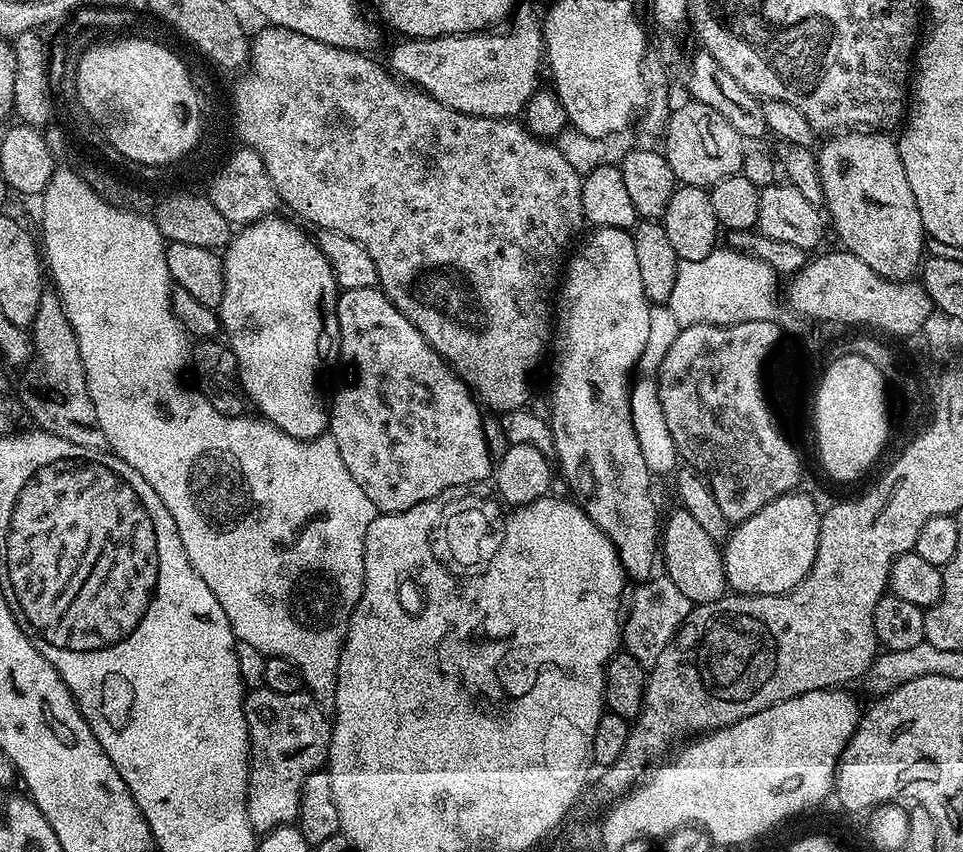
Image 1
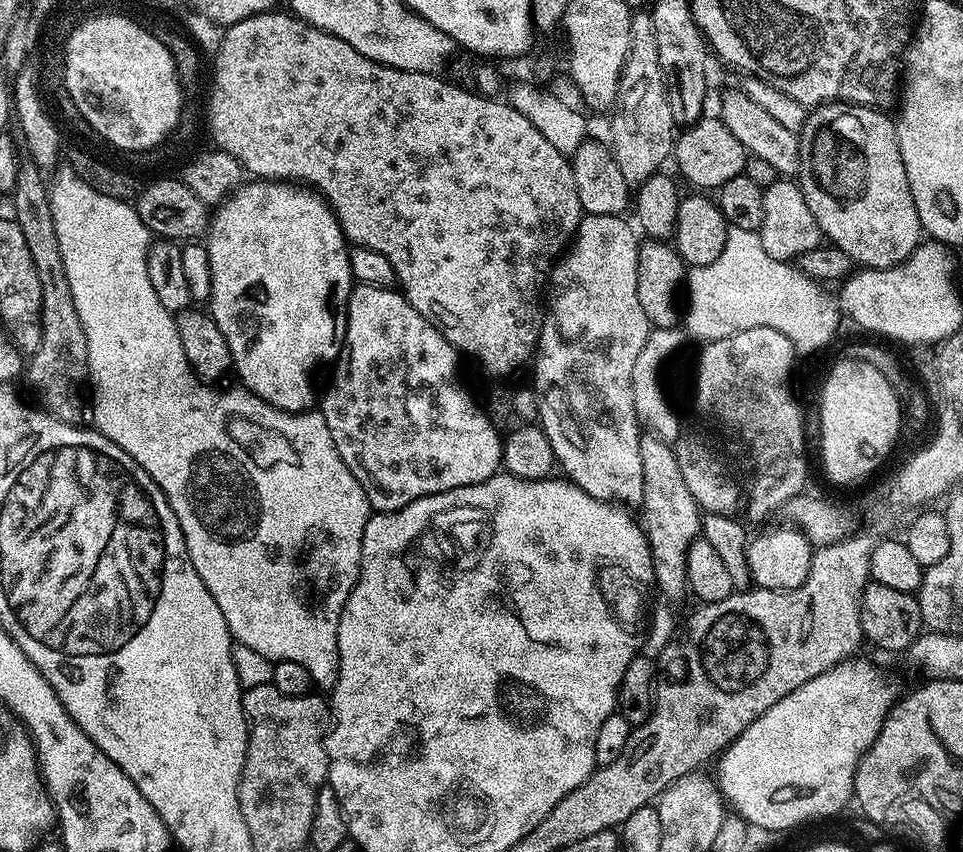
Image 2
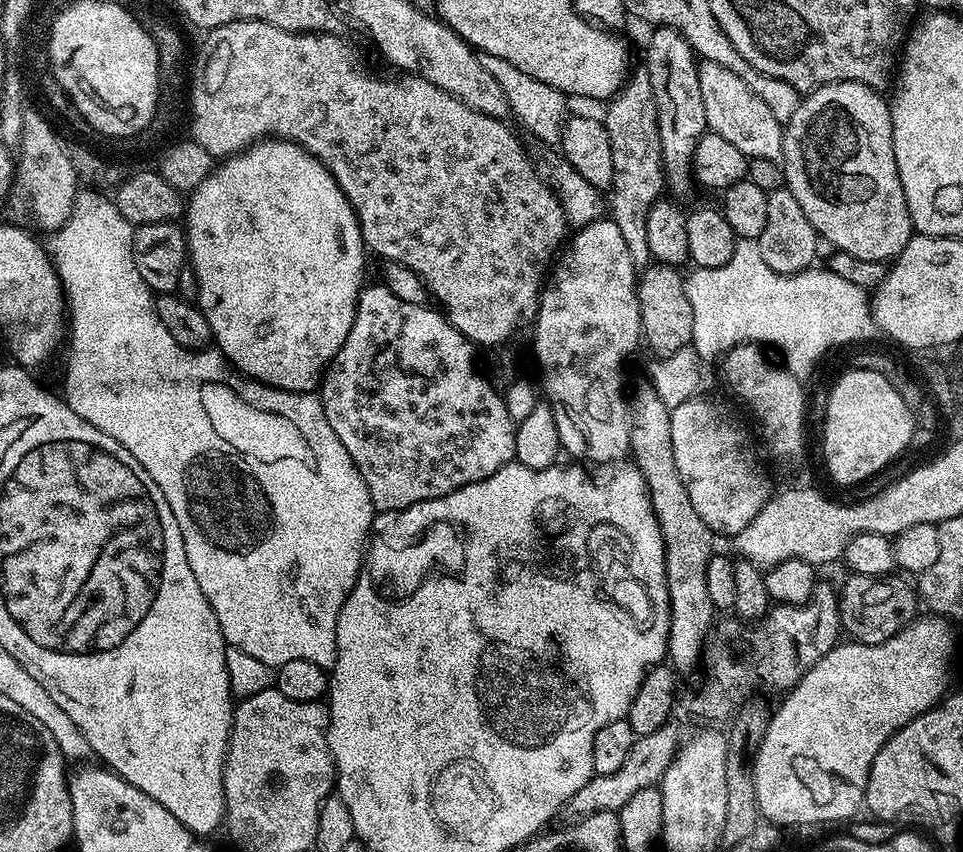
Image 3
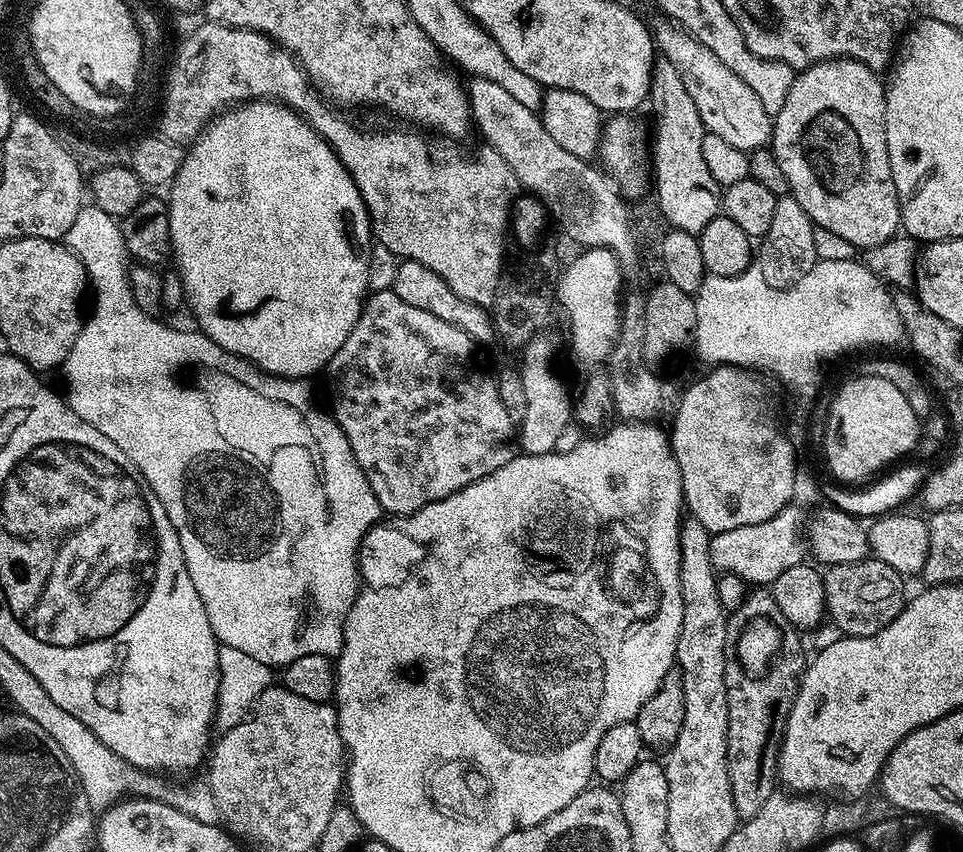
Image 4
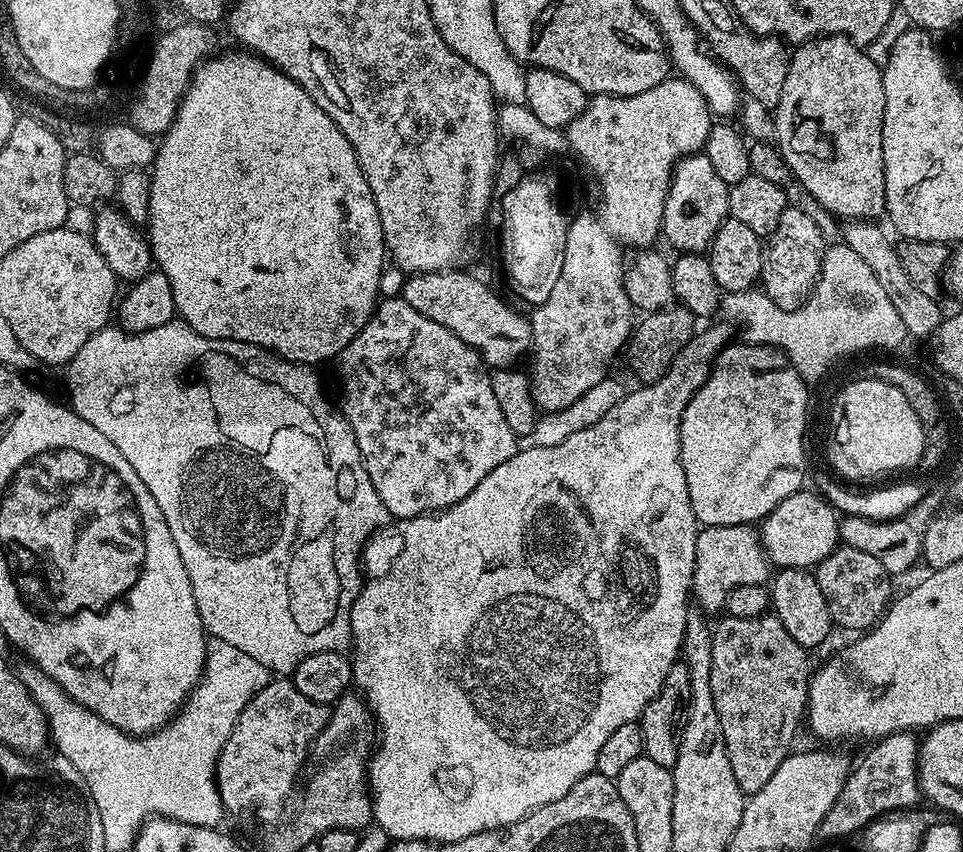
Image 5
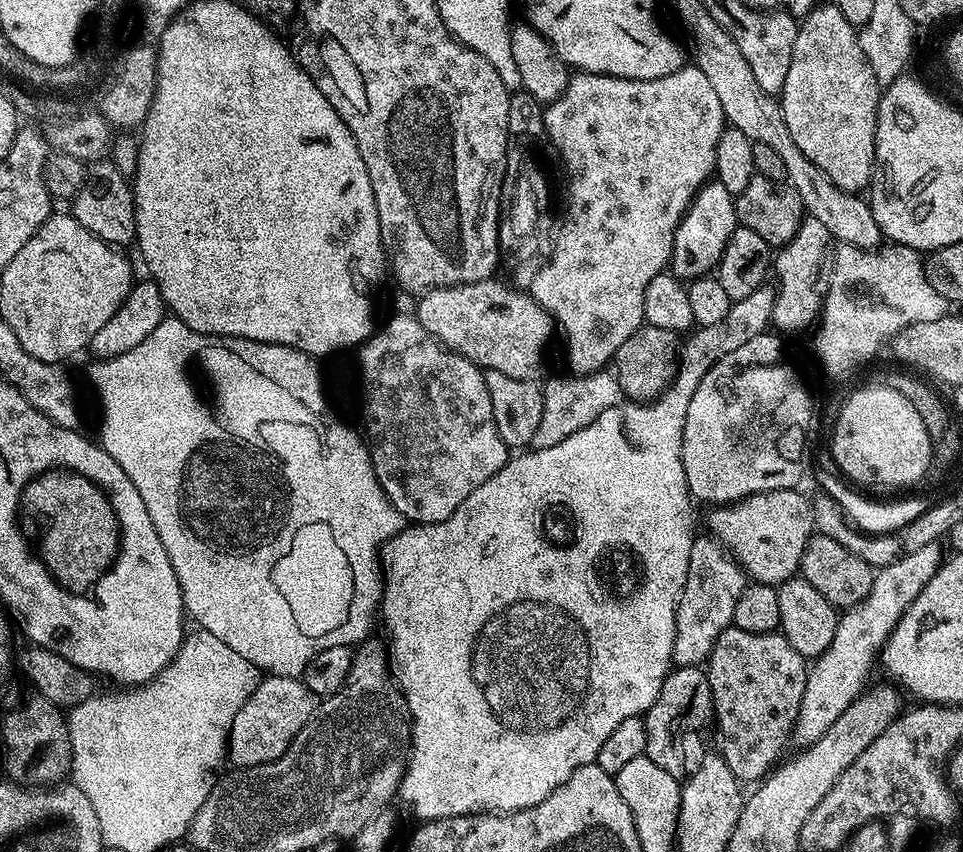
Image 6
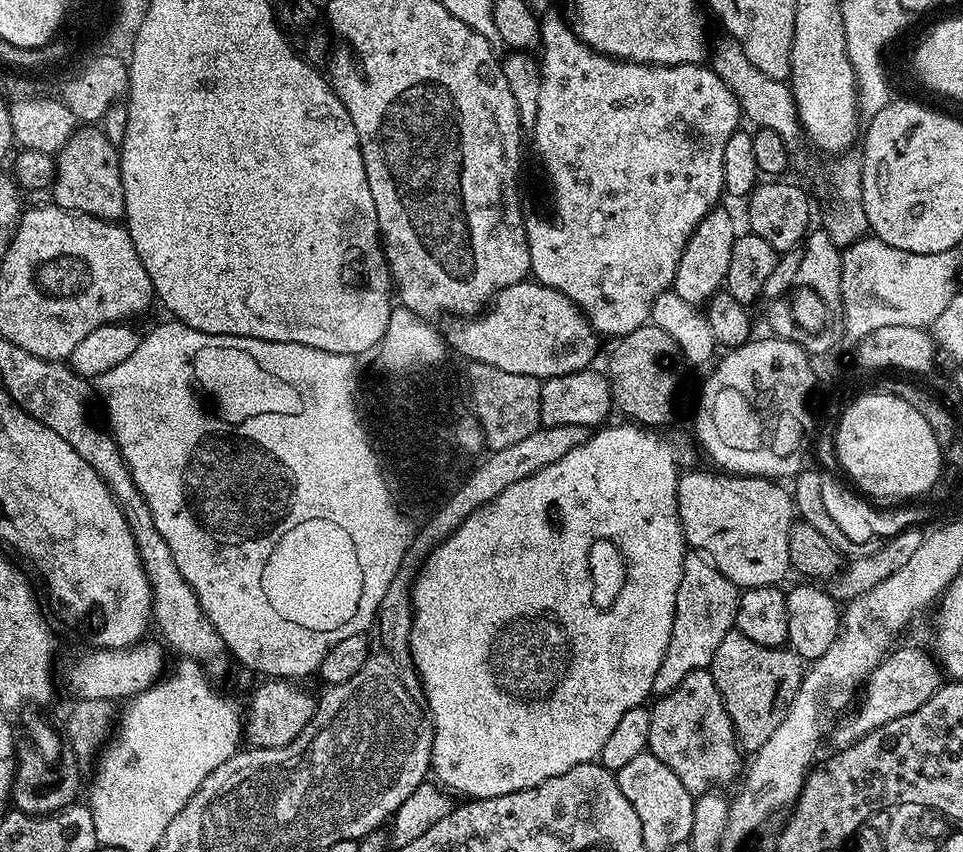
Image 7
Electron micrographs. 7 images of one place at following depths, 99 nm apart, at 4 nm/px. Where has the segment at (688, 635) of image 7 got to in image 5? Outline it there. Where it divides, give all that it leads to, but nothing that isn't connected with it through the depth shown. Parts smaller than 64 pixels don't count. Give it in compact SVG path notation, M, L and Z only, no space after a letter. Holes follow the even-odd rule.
M735 524L734 526L704 526L696 533L696 565L692 575L691 595L700 605L699 611L704 614L708 612L724 612L724 603L730 594L738 586L754 586L755 584L767 585L770 580L770 561L764 553L764 546L760 542L760 533L753 525Z

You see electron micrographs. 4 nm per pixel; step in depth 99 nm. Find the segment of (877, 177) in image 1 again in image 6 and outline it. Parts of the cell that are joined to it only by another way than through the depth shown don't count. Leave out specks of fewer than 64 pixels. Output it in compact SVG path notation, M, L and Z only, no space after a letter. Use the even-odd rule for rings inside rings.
M831 2L817 3L816 7L811 8L807 16L799 21L794 38L794 55L790 57L790 70L786 74L786 86L780 91L778 99L782 114L786 118L786 127L790 129L790 138L794 138L798 150L802 150L802 154L806 154L806 158L810 158L810 162L814 162L814 166L818 166L818 170L827 174L834 186L853 194L863 193L872 183L872 173L876 167L876 123L878 122L881 95L882 85L877 82L874 70L870 70L870 62L866 58L866 54L862 54L857 25L849 22L842 14L842 10L838 10L838 6L834 6Z

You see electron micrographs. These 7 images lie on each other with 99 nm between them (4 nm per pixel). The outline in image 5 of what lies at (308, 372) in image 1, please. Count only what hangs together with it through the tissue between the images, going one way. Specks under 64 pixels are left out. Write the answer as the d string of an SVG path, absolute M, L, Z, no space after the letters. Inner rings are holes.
M236 50L240 52L224 52L213 55L211 58L205 59L192 74L192 80L188 84L187 90L184 92L183 98L180 100L180 109L177 110L176 116L172 120L172 125L168 127L162 139L159 141L156 158L152 161L149 200L149 214L146 223L146 235L148 237L148 245L152 247L152 259L155 267L162 274L166 274L167 280L170 282L170 290L174 290L174 306L176 307L179 319L185 324L189 324L198 334L202 334L206 338L218 338L219 340L237 340L238 342L250 342L257 344L259 348L267 348L268 351L283 356L285 360L295 360L298 364L307 364L309 366L317 366L323 360L329 362L335 361L340 355L340 351L351 342L358 334L358 330L362 330L362 326L366 326L368 319L372 317L372 311L376 309L380 292L380 275L384 272L384 260L386 264L386 249L384 246L384 235L382 234L382 222L378 218L378 206L374 202L374 198L370 194L370 186L368 180L362 174L358 158L354 154L354 150L350 146L350 142L346 138L346 134L342 134L342 130L338 130L338 126L330 118L330 114L326 114L326 110L322 110L322 106L318 106L318 102L314 102L314 98L303 88L298 82L294 82L285 72L278 68L273 68L267 60L253 54L248 50Z

